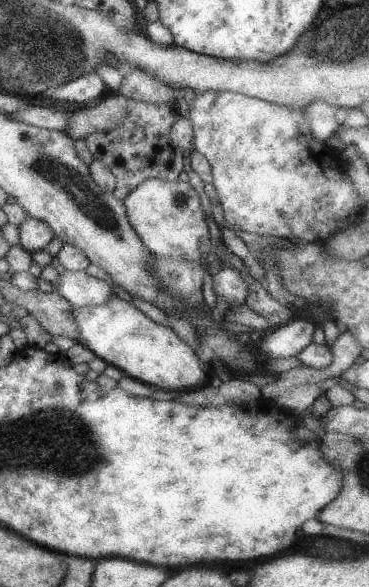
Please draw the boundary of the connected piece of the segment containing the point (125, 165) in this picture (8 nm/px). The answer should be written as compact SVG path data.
M132 101L121 125L105 133L86 135L83 142L93 158L102 161L114 175L117 186L136 188L143 180L175 181L184 170L184 153L171 139L170 127L180 116L164 103Z

